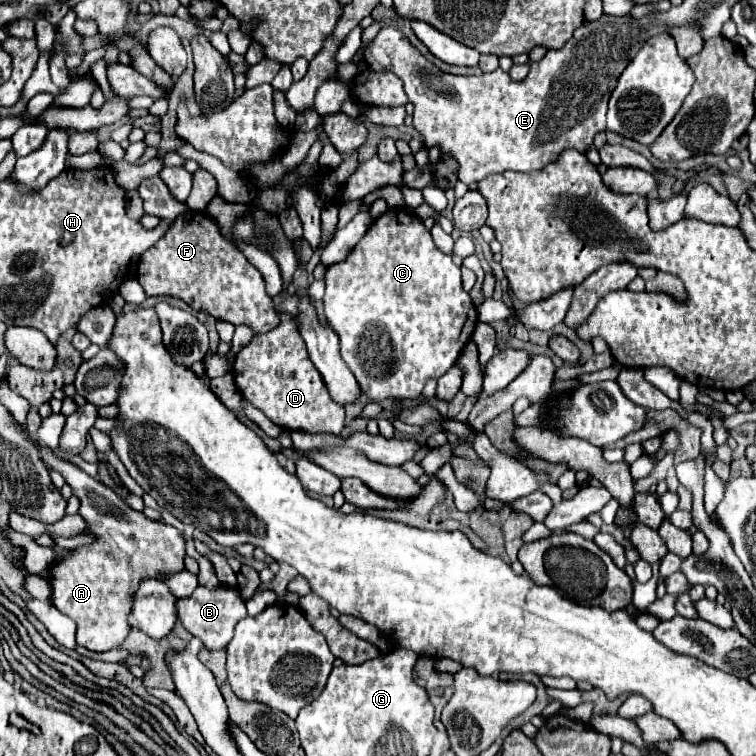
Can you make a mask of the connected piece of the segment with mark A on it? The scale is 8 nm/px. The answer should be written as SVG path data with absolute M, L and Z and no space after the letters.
M40 445L40 457L44 461L44 465L48 469L58 471L66 485L72 487L72 495L80 499L80 509L78 515L86 521L86 529L84 533L94 537L92 545L84 545L84 547L76 547L72 551L72 555L62 557L62 559L54 559L50 565L50 603L64 613L66 617L70 617L76 623L76 645L82 645L90 651L102 653L102 651L110 651L114 647L120 647L130 631L130 623L128 623L128 615L132 611L132 597L138 591L140 581L144 579L158 579L162 581L168 575L180 573L182 571L182 559L184 559L184 539L182 533L166 523L160 521L150 521L144 517L144 513L134 511L120 495L116 495L110 487L106 487L104 483L100 483L98 479L90 477L88 473L84 473L80 467L76 467L74 463L60 459L52 449L48 449L46 445Z

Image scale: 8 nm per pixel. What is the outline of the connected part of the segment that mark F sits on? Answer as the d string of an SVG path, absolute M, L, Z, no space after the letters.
M186 211L178 215L168 227L168 231L150 247L150 251L146 251L146 255L140 257L136 277L148 297L164 297L164 295L178 297L186 301L194 311L204 311L216 319L230 321L234 325L248 325L254 333L272 331L274 327L280 325L280 315L266 293L264 277L244 257L244 253L238 247L234 247L222 237L220 227L206 213Z

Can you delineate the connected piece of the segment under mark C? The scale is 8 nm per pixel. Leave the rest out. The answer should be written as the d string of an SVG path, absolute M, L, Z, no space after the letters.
M388 211L384 213L380 219L376 219L372 223L372 227L366 231L366 235L358 241L358 245L350 251L350 255L336 263L330 265L326 271L326 293L324 293L324 311L326 311L326 319L328 323L334 327L334 331L338 331L340 335L340 351L342 351L342 359L346 359L350 371L354 373L354 377L360 383L362 393L366 393L372 401L384 401L384 399L418 399L426 381L428 379L440 379L460 357L464 345L470 341L476 321L478 321L478 311L470 299L470 295L462 289L462 279L460 279L460 267L456 267L452 263L452 257L444 255L432 241L432 235L428 229L424 229L420 219L402 219L400 211Z

